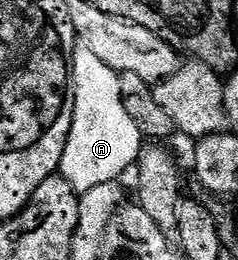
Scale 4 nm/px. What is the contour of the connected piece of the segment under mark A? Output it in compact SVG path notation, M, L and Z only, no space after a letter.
M75 45L72 59L72 101L74 119L64 148L60 173L79 194L98 184L117 182L126 169L138 161L144 139L136 120L124 108L123 79L118 71L108 68L92 48Z

